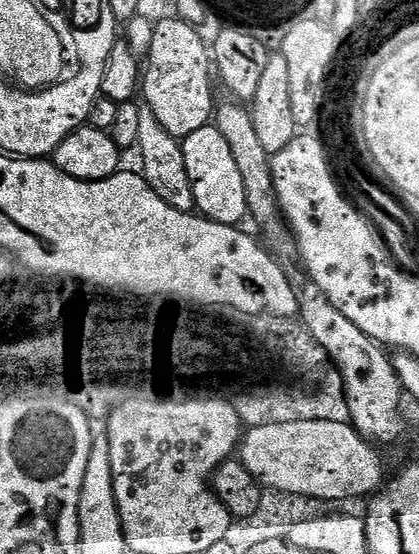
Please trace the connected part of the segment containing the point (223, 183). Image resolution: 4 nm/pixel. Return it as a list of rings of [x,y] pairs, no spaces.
[[[213,123],[203,126],[200,130],[192,134],[181,137],[180,143],[184,150],[184,166],[188,170],[188,182],[192,182],[192,198],[194,207],[207,220],[215,220],[221,224],[241,225],[242,219],[247,219],[250,207],[248,206],[248,194],[244,194],[244,178],[240,175],[240,170],[236,167],[236,157],[228,147],[228,141],[224,139],[224,134]]]

